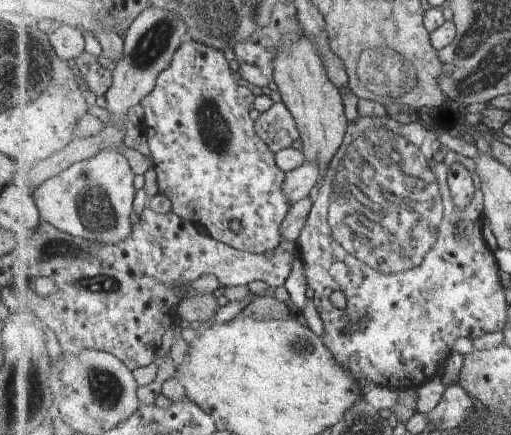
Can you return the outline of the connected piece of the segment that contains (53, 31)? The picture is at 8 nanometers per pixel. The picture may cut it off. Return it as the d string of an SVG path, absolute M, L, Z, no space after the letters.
M65 25L50 26L49 30L50 43L55 46L54 50L63 60L73 60L79 58L85 52L86 37L75 27Z

